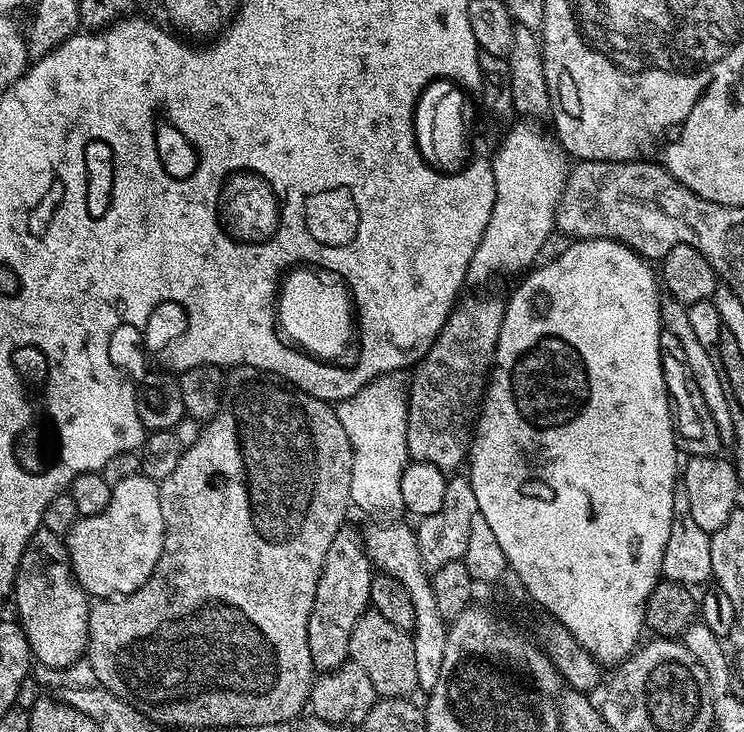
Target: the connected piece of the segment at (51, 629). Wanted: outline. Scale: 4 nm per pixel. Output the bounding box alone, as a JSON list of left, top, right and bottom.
[14,527,90,668]

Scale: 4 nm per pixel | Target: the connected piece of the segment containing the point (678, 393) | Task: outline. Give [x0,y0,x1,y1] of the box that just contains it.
[660,331,722,456]

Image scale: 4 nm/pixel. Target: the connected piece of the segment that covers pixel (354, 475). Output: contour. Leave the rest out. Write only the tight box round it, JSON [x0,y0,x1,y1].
[335,368,410,512]

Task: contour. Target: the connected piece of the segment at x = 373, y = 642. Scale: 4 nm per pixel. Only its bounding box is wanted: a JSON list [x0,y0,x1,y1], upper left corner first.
[350,611,418,697]

